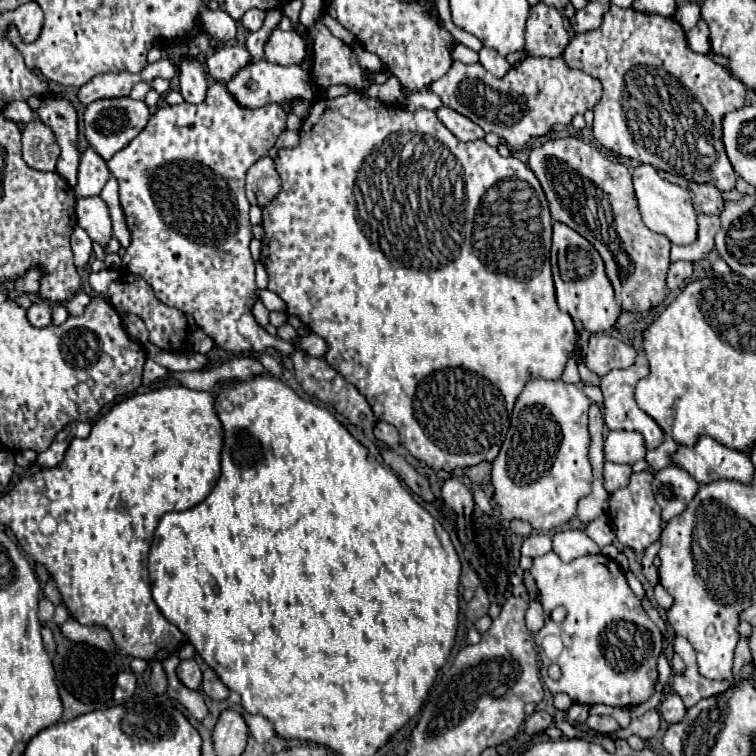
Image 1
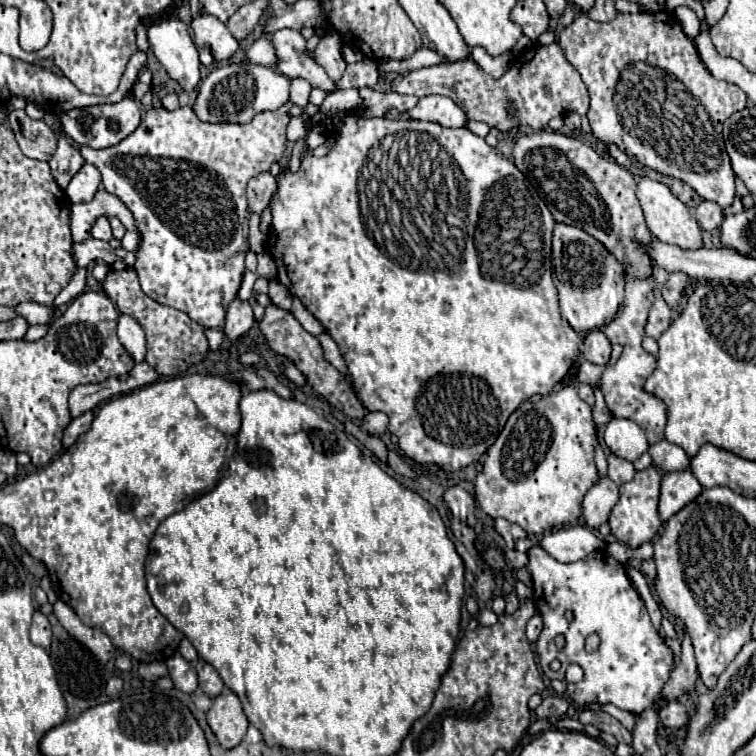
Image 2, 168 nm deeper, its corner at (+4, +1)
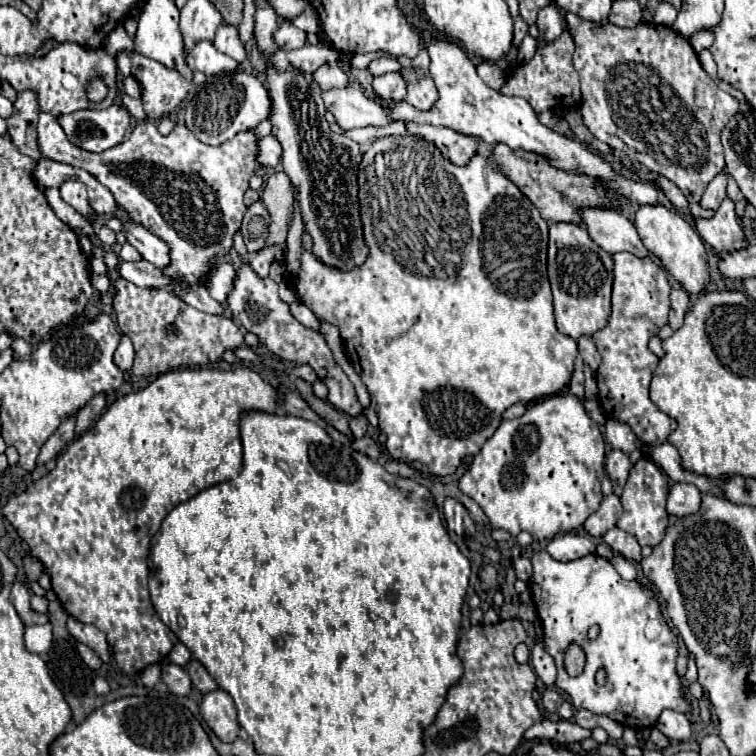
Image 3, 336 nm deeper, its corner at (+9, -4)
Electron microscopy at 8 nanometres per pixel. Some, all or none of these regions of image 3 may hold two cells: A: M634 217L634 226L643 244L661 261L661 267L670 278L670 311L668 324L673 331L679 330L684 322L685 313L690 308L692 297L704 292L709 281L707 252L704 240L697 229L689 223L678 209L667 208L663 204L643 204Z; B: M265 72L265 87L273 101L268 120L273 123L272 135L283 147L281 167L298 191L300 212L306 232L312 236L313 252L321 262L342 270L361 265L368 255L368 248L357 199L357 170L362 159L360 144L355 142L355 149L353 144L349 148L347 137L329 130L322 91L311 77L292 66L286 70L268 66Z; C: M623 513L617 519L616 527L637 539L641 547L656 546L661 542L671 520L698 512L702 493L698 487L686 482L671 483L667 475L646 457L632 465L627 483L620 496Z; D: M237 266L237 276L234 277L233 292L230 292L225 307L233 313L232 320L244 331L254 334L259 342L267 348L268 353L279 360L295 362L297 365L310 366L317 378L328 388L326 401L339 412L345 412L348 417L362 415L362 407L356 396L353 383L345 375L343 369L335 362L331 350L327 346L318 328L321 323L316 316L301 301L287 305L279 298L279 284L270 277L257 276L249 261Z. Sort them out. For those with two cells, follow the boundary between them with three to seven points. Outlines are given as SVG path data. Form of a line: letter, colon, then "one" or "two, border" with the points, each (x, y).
A: two, border (670, 278), (674, 278), (691, 297)
B: one
C: two, border (671, 483), (665, 498), (665, 509), (671, 519)
D: two, border (289, 305), (290, 312), (301, 323), (317, 331)

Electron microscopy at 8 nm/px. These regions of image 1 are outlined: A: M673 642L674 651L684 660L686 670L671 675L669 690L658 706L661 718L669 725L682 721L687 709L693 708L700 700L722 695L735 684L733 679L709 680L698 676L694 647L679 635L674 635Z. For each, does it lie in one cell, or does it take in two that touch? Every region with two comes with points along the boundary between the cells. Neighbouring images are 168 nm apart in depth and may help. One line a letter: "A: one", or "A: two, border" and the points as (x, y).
A: two, border (669, 690), (672, 690), (683, 701), (686, 709)

